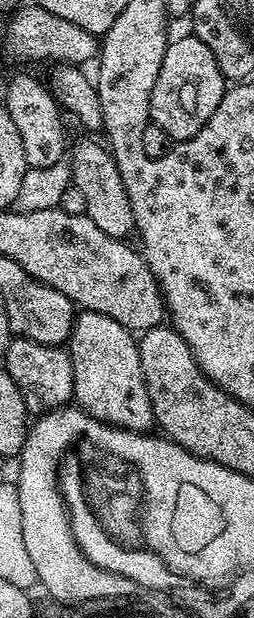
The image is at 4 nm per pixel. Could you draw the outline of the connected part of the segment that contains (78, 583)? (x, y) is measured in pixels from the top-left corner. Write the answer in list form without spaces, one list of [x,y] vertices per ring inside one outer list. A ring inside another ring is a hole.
[[[68,404],[60,409],[40,414],[30,423],[27,439],[17,456],[19,462],[19,499],[21,500],[21,536],[37,568],[38,585],[48,590],[54,598],[88,598],[101,591],[125,588],[114,575],[103,573],[94,566],[75,543],[67,508],[59,491],[59,462],[57,456],[65,452],[65,440],[71,442],[71,434],[93,428],[98,418],[90,418],[78,405]]]

